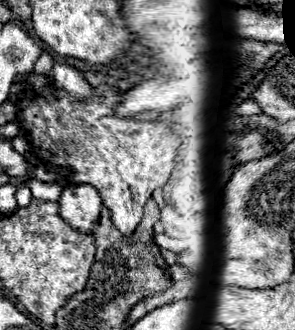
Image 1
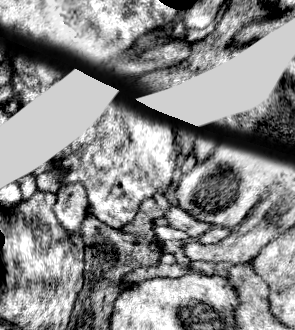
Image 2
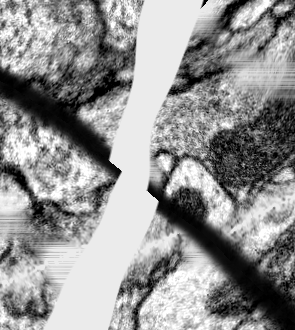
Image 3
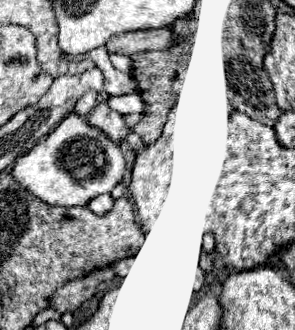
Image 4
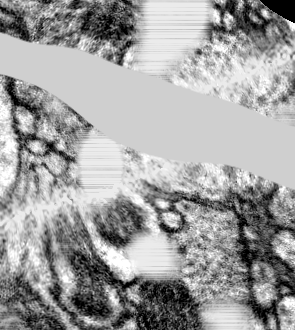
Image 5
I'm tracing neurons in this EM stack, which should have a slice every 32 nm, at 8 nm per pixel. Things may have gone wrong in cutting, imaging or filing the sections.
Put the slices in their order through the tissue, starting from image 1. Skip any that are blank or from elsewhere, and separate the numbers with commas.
1, 2, 4, 5, 3

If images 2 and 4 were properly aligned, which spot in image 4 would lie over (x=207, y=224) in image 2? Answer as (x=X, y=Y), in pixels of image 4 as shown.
(x=91, y=122)

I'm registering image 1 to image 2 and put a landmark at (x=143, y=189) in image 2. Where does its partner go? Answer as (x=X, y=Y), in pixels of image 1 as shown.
(x=146, y=191)

